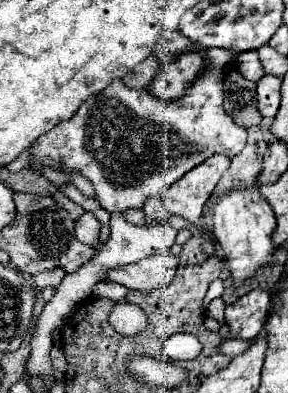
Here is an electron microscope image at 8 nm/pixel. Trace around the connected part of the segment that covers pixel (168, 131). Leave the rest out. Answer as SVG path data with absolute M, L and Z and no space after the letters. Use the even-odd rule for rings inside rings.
M208 49L206 73L184 97L174 101L156 99L146 89L134 91L122 81L114 81L102 93L88 97L72 119L58 123L30 147L32 167L36 171L44 165L80 171L92 181L98 203L110 213L122 213L130 207L142 209L150 195L164 193L186 171L214 153L234 157L244 149L246 129L236 125L223 109L224 67L239 54Z

